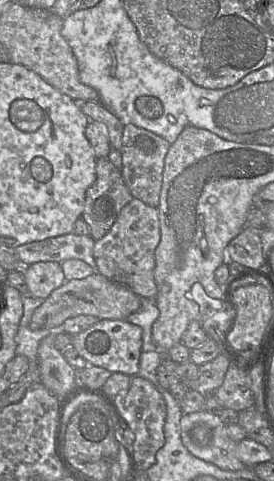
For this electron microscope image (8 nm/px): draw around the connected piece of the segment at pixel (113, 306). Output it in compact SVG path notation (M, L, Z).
M95 272L84 279L67 280L55 289L32 314L29 327L31 330L41 330L58 327L65 320L79 315L92 315L97 319L126 320L137 312L142 305L142 298L124 285L110 281L105 276Z

